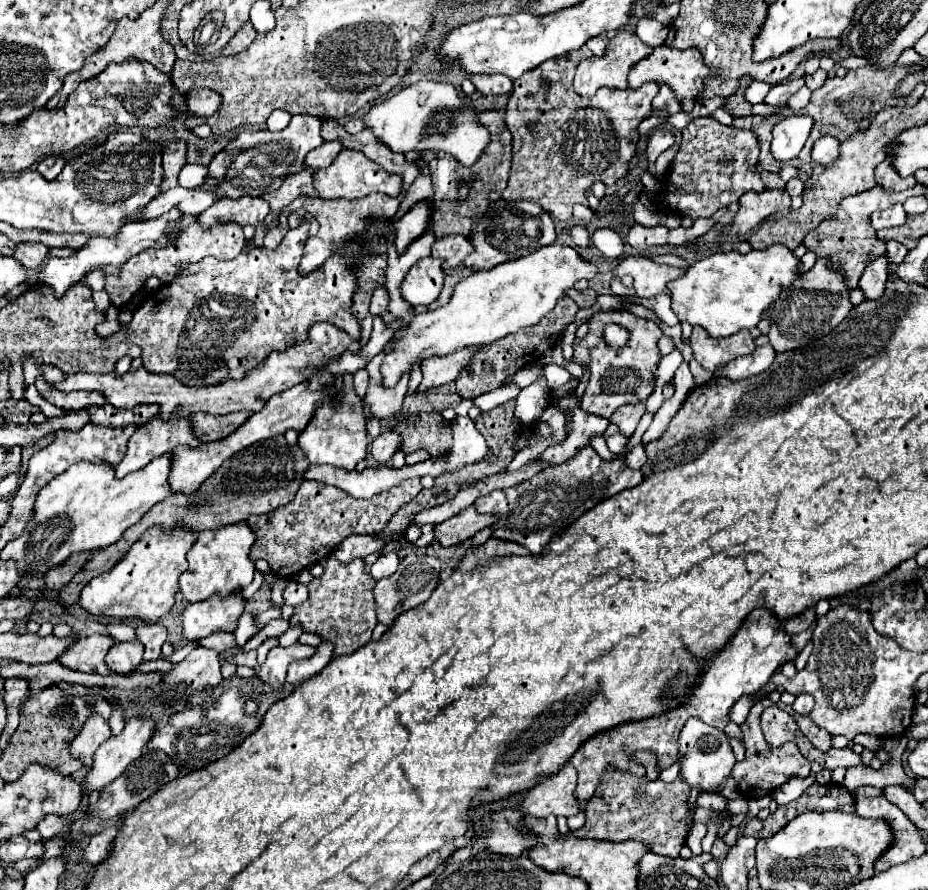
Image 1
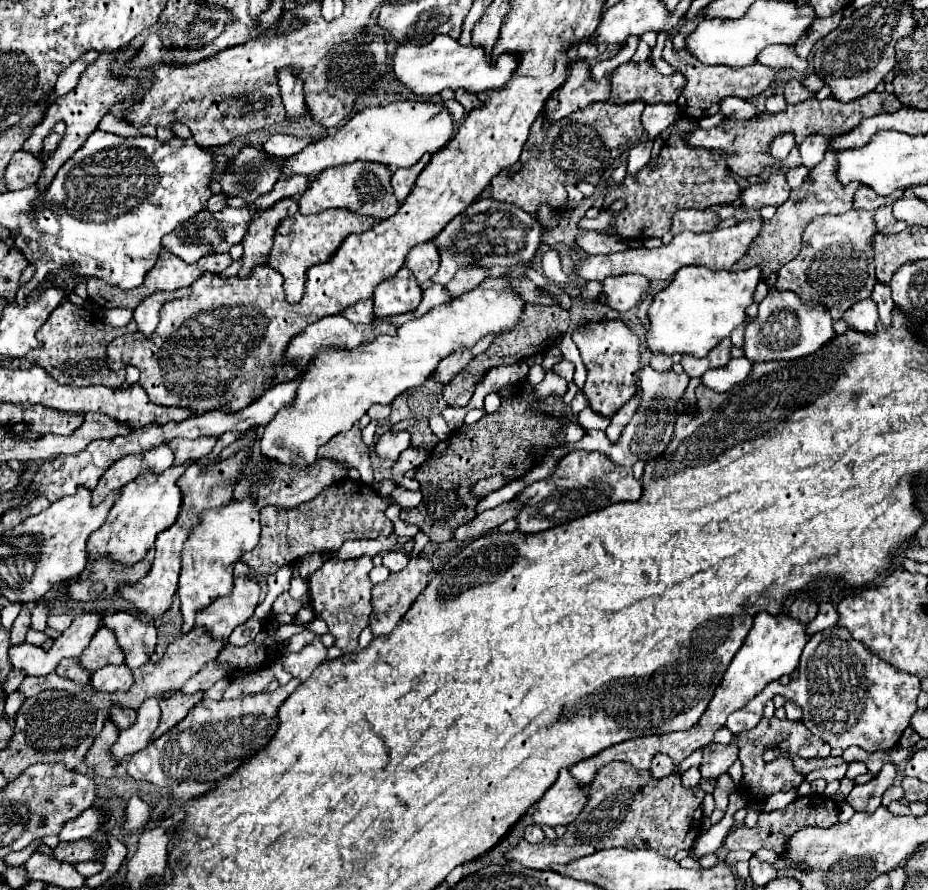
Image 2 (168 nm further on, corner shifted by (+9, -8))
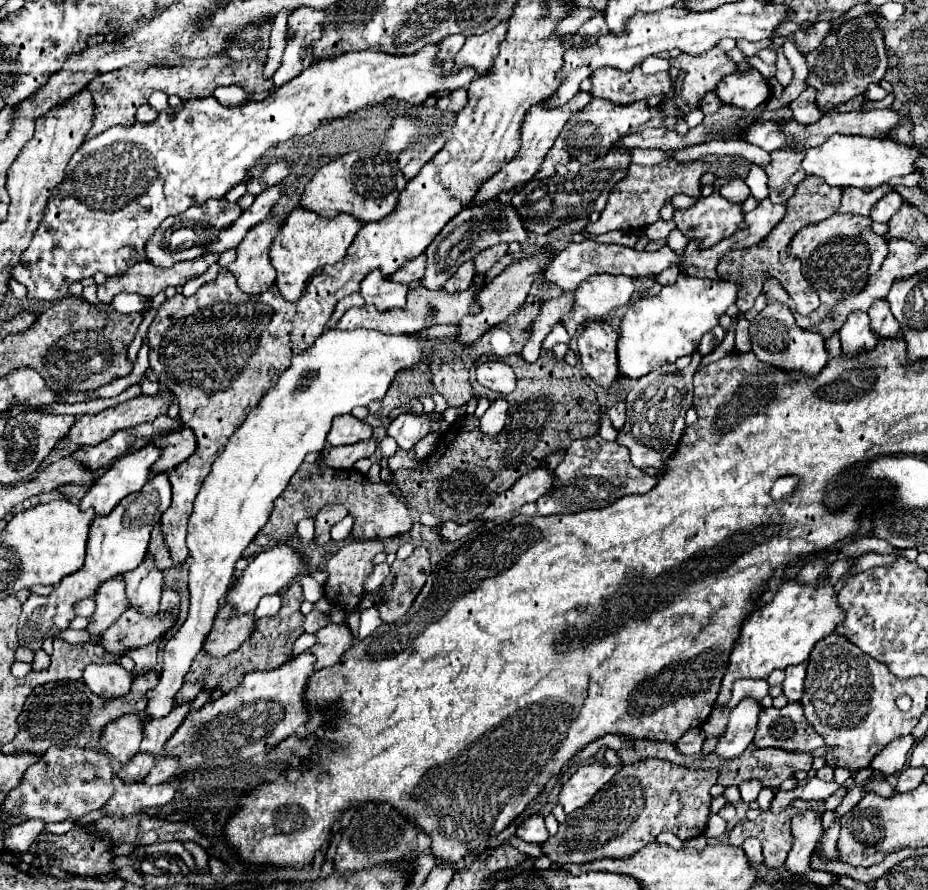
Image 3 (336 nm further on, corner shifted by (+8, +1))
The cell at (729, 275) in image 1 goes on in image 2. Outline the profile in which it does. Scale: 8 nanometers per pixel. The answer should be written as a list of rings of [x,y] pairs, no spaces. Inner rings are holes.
[[[702,267],[680,269],[672,283],[652,299],[648,309],[650,329],[646,333],[648,347],[668,355],[678,351],[704,357],[746,321],[746,307],[754,303],[754,291],[760,281],[760,267],[742,271],[710,271]]]

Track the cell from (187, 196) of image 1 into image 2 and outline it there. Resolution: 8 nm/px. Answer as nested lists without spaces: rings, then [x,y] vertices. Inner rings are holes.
[[[222,191],[212,195],[208,200],[208,205],[206,205],[206,209],[208,209],[208,211],[212,213],[218,212],[226,206],[226,201],[228,198],[228,195],[222,193]]]

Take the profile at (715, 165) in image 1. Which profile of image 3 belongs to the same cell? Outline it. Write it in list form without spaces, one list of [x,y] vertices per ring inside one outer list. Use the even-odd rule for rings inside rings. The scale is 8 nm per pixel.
[[[665,160],[657,166],[639,166],[631,164],[625,180],[615,184],[615,188],[609,194],[607,206],[601,212],[601,218],[595,224],[587,226],[587,232],[591,234],[605,234],[611,230],[621,230],[621,232],[639,232],[641,228],[647,228],[649,224],[657,222],[659,210],[667,200],[671,200],[675,194],[687,194],[687,196],[699,196],[701,194],[701,174],[709,170],[709,164],[697,160],[697,162],[675,162],[675,160]]]

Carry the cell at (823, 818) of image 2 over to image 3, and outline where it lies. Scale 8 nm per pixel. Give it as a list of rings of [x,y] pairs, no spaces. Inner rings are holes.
[[[793,800],[793,804],[783,814],[773,812],[761,812],[757,820],[743,820],[729,832],[729,844],[741,846],[747,838],[757,838],[763,846],[763,860],[771,868],[779,868],[785,864],[785,858],[793,844],[791,834],[791,818],[797,812],[803,812],[807,808],[815,808],[819,812],[825,810],[823,802],[805,802],[805,800]]]

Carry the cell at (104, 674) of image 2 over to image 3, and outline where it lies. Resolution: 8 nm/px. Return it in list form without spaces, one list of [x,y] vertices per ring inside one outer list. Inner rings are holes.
[[[91,664],[85,668],[81,680],[83,684],[87,684],[87,688],[93,694],[105,700],[115,700],[127,694],[127,690],[131,688],[133,676],[131,672],[121,668],[121,664],[99,664],[99,666]]]

